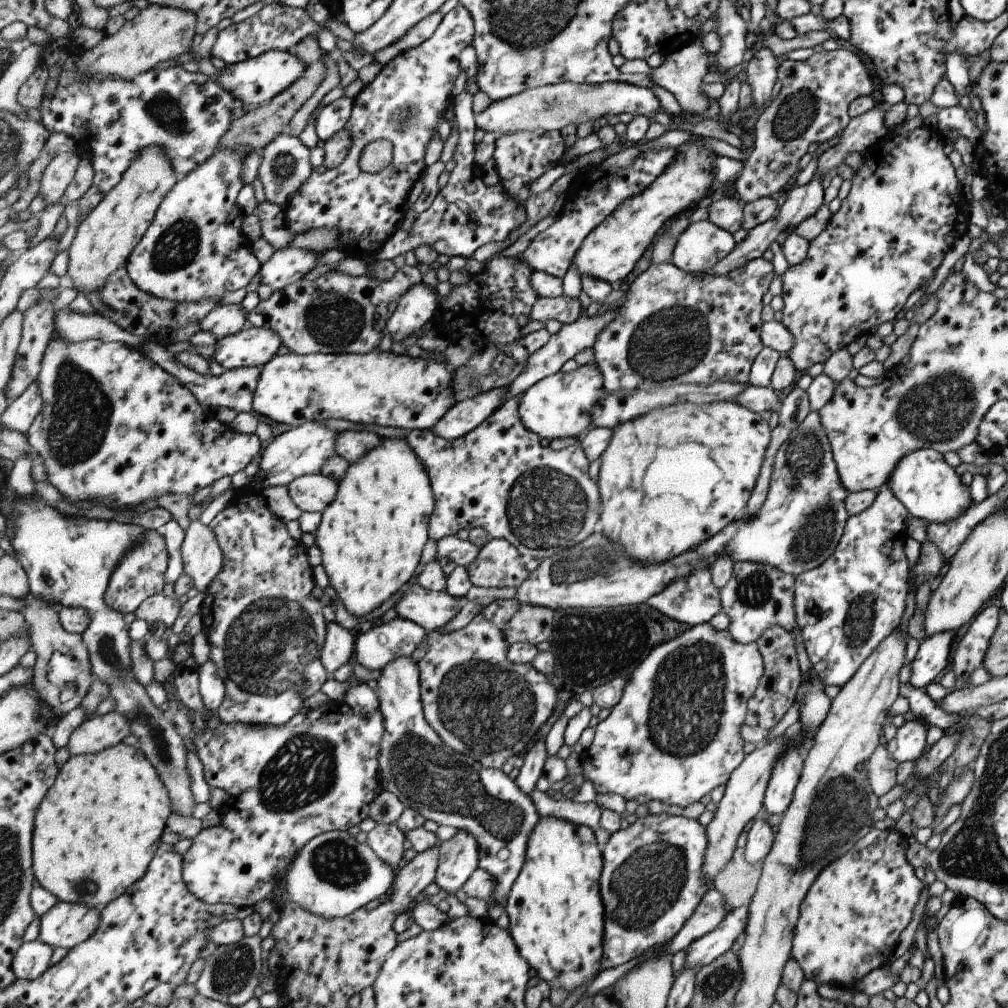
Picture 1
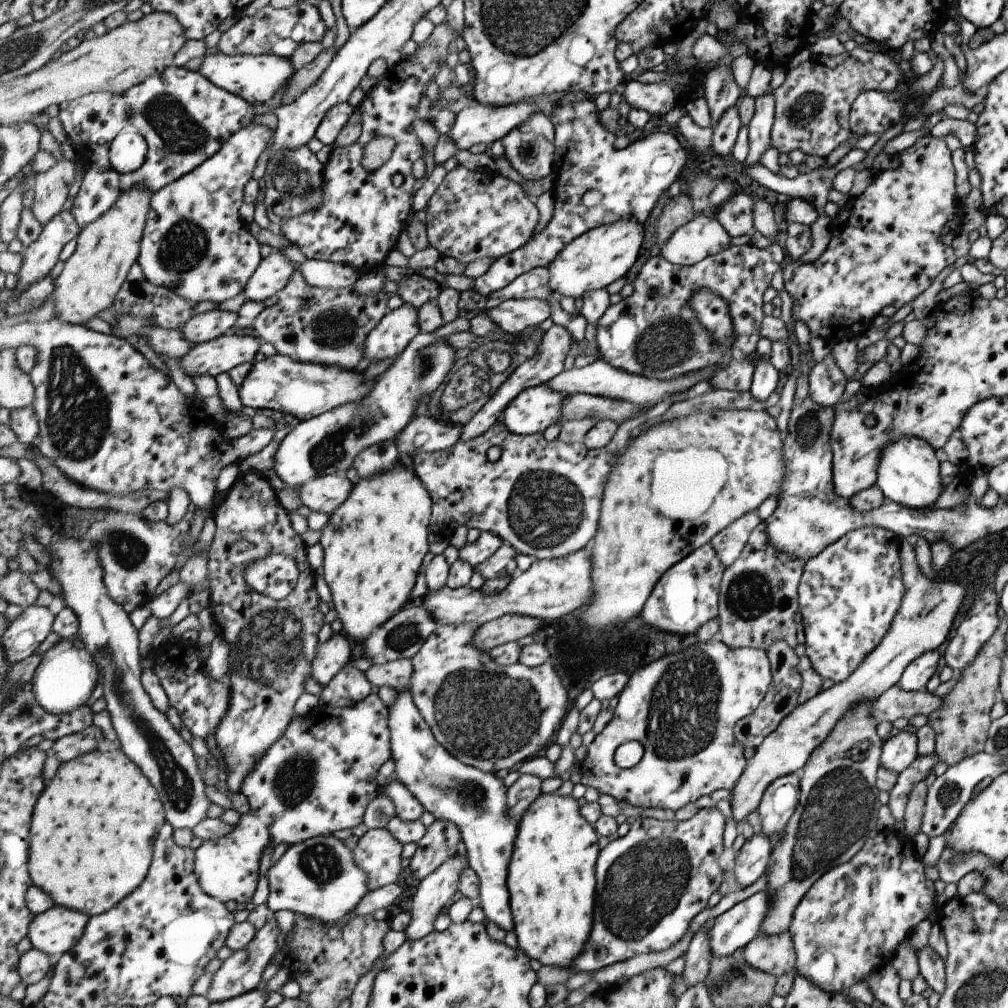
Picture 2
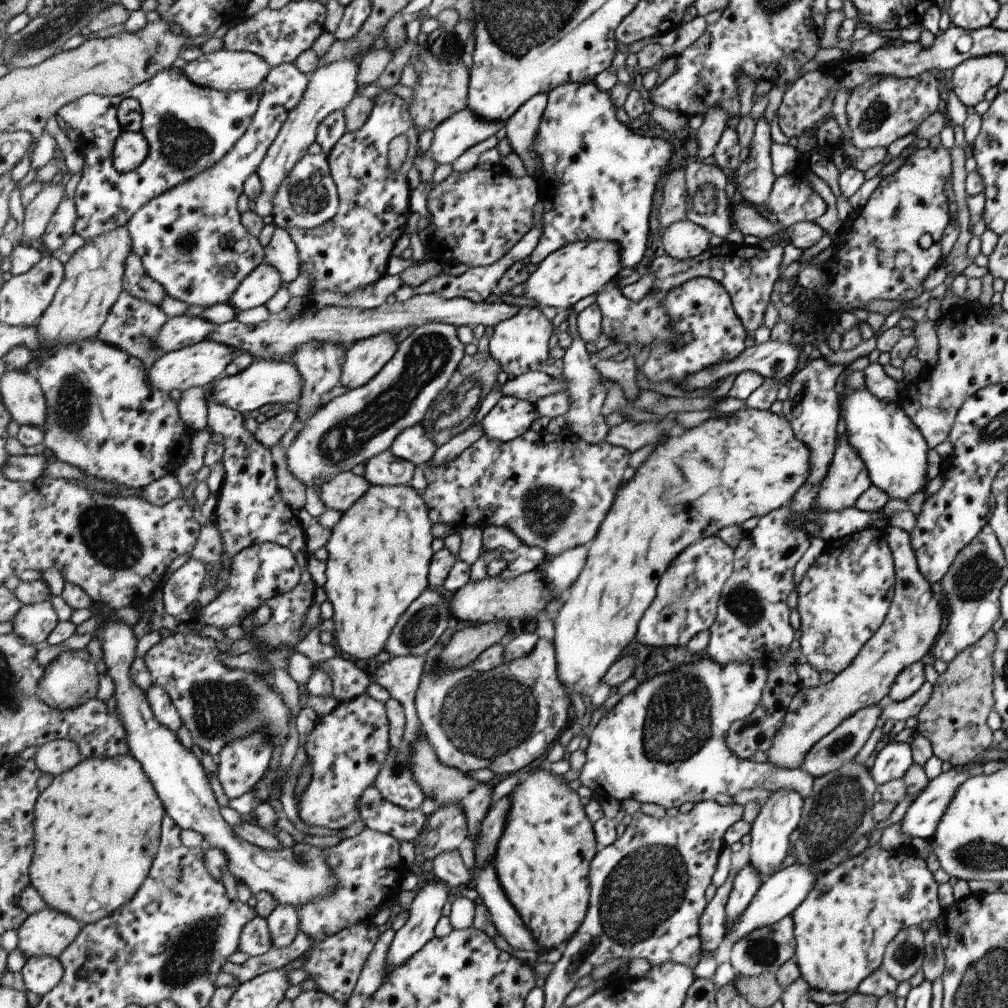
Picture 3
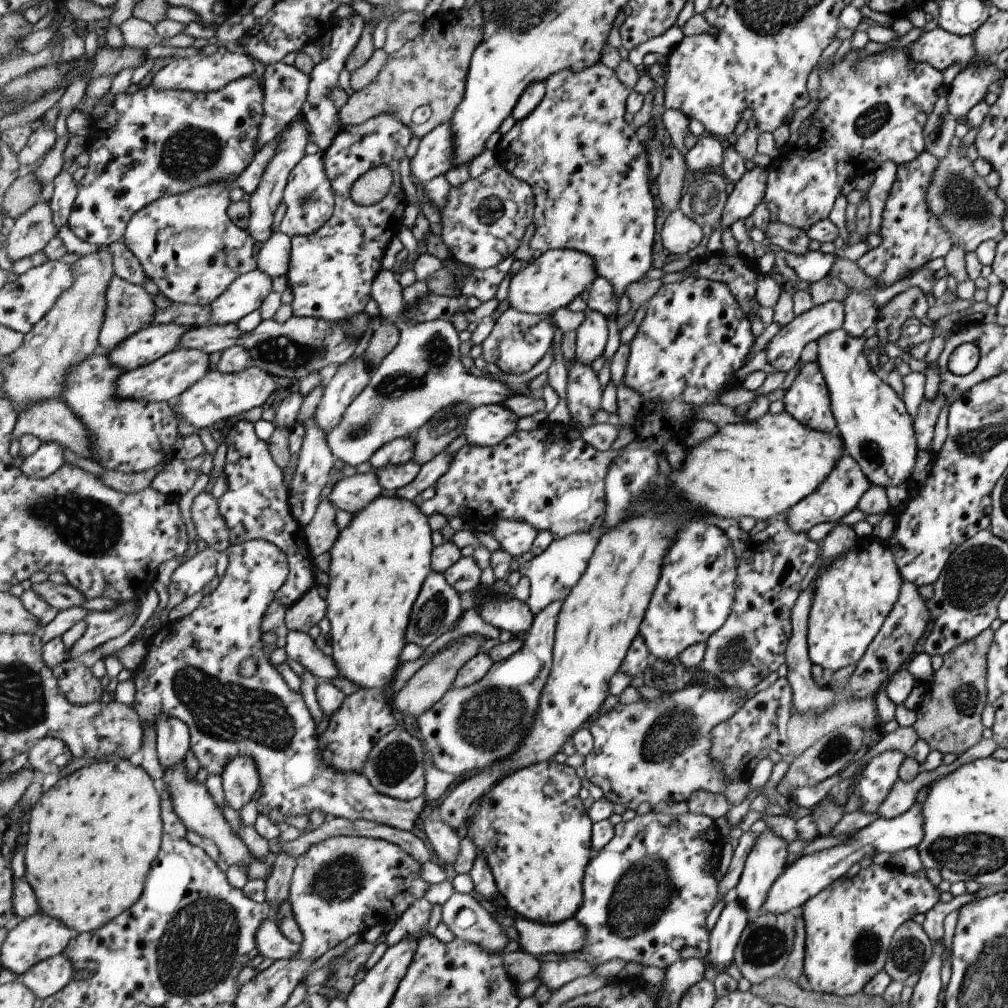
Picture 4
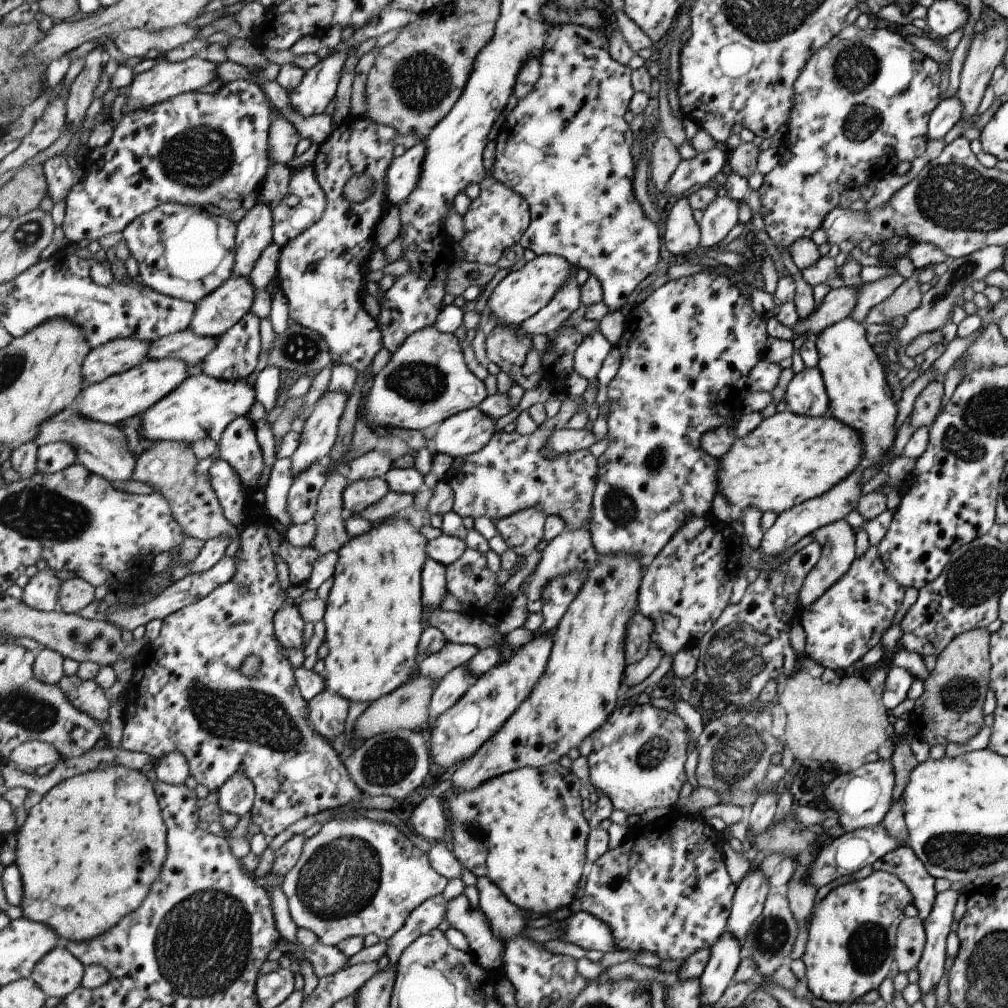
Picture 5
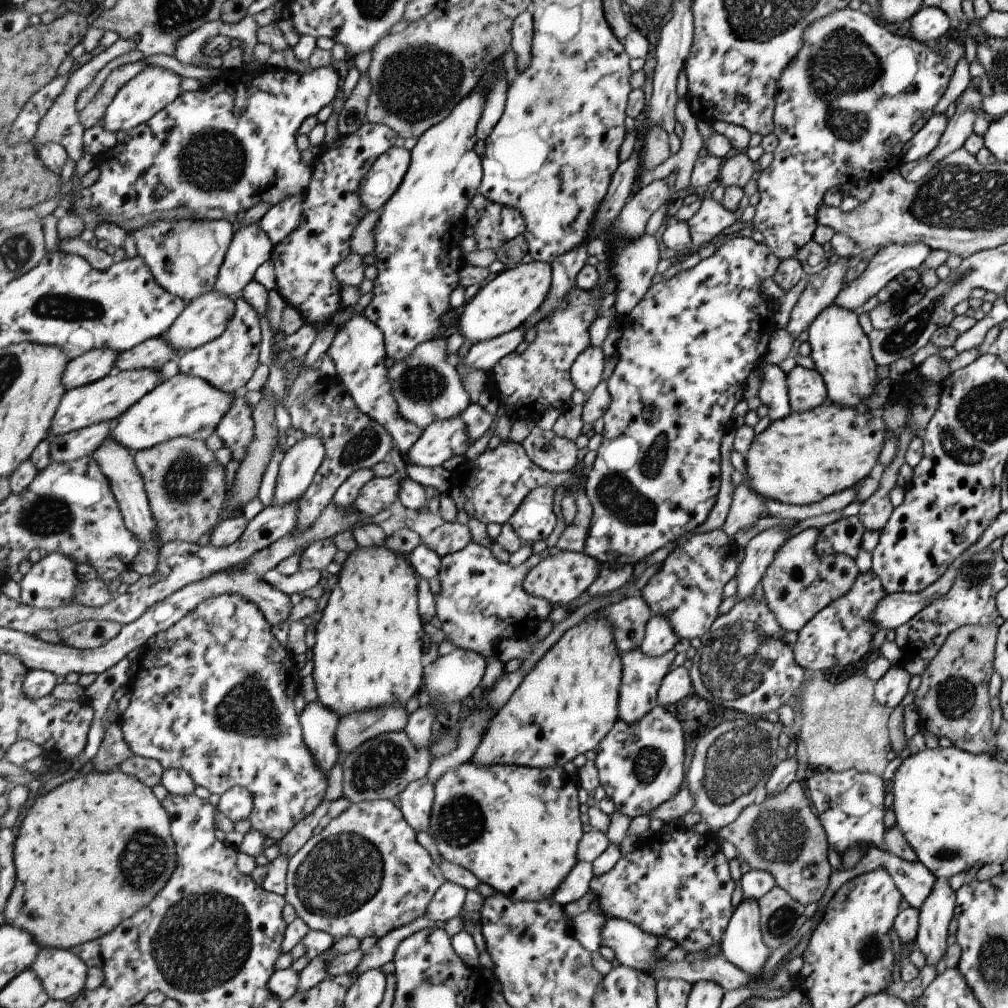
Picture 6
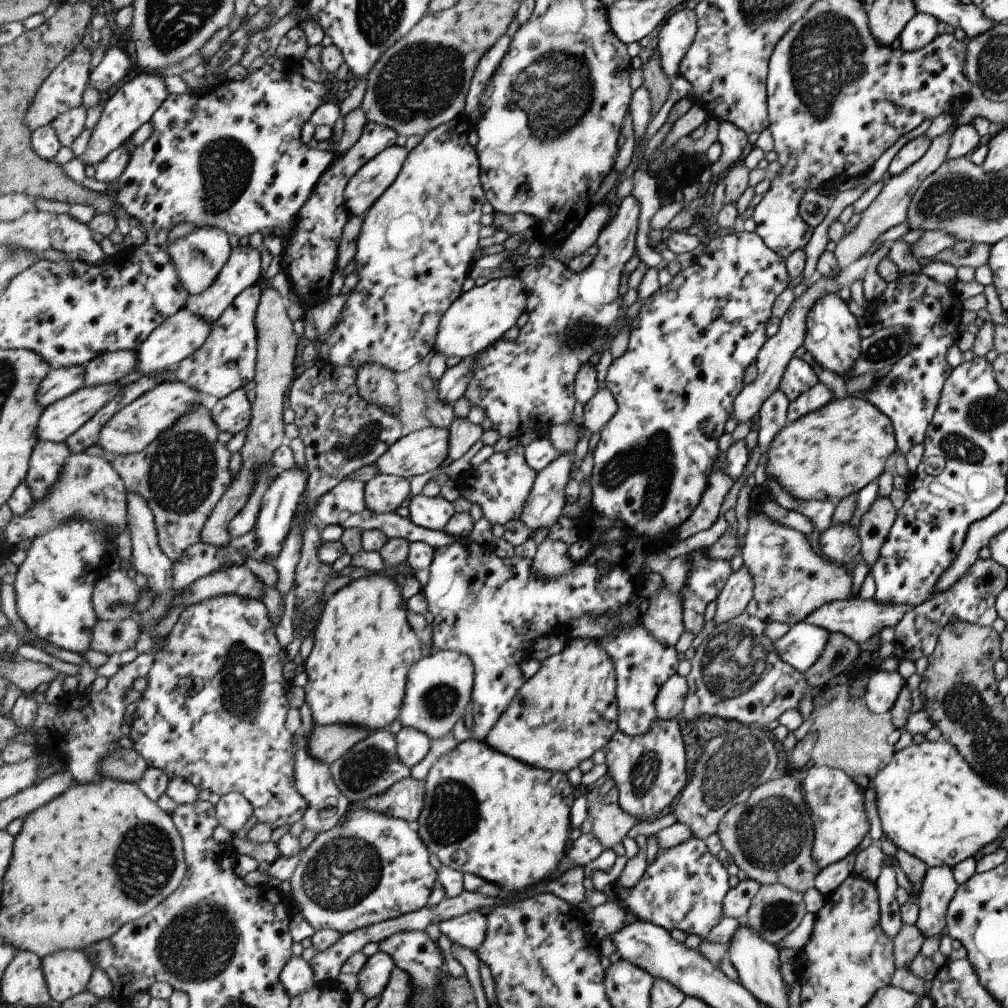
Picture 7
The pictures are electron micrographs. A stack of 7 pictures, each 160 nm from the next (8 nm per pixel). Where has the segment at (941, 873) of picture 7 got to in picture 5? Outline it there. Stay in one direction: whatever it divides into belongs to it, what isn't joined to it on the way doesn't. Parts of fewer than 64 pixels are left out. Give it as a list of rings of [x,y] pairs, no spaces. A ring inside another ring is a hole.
[[[946,889],[935,895],[931,912],[922,921],[924,926],[924,947],[916,969],[918,978],[916,985],[921,996],[927,992],[933,992],[939,978],[943,976],[947,968],[947,956],[945,954],[945,938],[951,932],[953,922],[953,907],[957,900],[957,892]]]

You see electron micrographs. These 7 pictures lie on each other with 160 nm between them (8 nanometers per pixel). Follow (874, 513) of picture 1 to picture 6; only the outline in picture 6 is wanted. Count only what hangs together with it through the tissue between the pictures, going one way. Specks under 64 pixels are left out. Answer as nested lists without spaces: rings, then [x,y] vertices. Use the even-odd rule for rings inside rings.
[[[871,571],[857,574],[855,582],[847,590],[847,594],[839,596],[835,602],[819,610],[799,632],[797,640],[791,646],[793,660],[803,670],[829,671],[836,666],[849,666],[861,660],[869,650],[871,638],[879,629],[871,622],[871,614],[877,602],[886,596],[880,586],[879,578]]]

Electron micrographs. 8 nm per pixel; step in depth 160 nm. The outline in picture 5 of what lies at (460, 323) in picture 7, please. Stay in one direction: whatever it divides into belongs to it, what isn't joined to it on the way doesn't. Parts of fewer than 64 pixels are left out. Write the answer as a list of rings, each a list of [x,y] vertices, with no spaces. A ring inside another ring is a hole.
[[[539,255],[527,262],[518,271],[510,273],[501,280],[489,296],[487,313],[493,313],[497,325],[522,325],[541,309],[545,309],[555,296],[575,274],[579,266],[559,255]]]

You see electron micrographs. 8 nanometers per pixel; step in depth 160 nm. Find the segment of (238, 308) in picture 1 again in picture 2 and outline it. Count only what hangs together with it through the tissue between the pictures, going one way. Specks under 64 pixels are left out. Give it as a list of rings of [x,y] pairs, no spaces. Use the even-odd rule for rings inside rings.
[[[213,310],[205,314],[191,318],[183,328],[183,336],[193,344],[200,344],[214,340],[223,334],[230,332],[238,325],[238,312],[225,312],[225,310]]]

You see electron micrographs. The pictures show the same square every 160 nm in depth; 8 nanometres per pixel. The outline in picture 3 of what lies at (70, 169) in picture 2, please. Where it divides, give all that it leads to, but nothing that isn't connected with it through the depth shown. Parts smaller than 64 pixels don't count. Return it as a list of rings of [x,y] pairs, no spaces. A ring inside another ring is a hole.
[[[49,182],[43,185],[41,192],[25,207],[22,244],[43,238],[51,219],[65,197],[65,185]]]

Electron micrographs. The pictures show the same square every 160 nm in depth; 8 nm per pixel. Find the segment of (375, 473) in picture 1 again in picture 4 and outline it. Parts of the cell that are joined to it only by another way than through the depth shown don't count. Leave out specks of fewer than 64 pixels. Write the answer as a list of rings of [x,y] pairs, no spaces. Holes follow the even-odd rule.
[[[388,492],[379,495],[375,501],[367,505],[360,513],[355,513],[349,526],[340,532],[339,538],[330,550],[332,563],[329,570],[330,581],[327,586],[328,595],[326,596],[326,601],[328,611],[326,616],[331,626],[328,634],[329,643],[333,650],[331,658],[333,658],[337,666],[341,669],[342,676],[359,684],[361,688],[383,689],[383,686],[385,686],[387,682],[392,684],[393,677],[399,671],[401,666],[400,654],[402,653],[403,647],[407,644],[407,642],[405,642],[405,632],[407,632],[407,626],[409,626],[409,620],[411,620],[411,610],[413,610],[413,604],[415,604],[418,599],[424,582],[432,571],[432,557],[435,550],[433,536],[434,530],[430,525],[430,518],[423,512],[419,501],[397,497],[394,492]]]

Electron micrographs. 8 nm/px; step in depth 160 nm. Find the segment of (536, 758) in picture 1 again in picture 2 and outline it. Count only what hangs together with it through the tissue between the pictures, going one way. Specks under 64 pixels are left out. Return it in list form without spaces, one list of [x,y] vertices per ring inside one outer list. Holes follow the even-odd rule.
[[[521,775],[508,788],[507,804],[509,804],[509,814],[513,818],[521,820],[542,793],[542,780],[539,776]]]

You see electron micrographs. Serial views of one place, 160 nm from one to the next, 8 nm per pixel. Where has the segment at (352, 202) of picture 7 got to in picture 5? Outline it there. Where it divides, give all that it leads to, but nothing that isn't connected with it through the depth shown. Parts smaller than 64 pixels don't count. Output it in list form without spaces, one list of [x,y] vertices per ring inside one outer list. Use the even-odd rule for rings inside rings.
[[[418,141],[400,157],[394,159],[386,177],[388,206],[401,204],[418,187],[428,151],[427,141]]]

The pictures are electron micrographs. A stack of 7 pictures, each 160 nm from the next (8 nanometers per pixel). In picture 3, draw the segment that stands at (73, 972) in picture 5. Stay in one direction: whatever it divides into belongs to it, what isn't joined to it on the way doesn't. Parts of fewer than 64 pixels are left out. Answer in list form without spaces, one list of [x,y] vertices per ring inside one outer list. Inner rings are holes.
[[[52,956],[31,957],[23,967],[22,976],[27,990],[44,997],[64,977],[63,963]]]

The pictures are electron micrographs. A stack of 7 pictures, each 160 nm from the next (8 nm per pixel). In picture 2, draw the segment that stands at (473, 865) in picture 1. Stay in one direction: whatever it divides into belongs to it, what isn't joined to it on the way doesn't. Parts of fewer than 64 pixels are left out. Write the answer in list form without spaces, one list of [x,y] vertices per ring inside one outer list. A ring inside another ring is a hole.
[[[467,855],[451,856],[434,874],[419,883],[413,896],[411,926],[405,930],[407,942],[423,940],[435,931],[433,924],[441,916],[443,908],[450,906],[460,896],[459,880],[467,866]]]

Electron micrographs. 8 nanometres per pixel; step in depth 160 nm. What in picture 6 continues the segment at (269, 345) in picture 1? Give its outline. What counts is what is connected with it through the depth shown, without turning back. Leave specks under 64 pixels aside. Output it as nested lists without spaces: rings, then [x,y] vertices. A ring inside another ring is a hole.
[[[142,369],[114,371],[98,382],[68,390],[67,394],[63,396],[63,401],[59,404],[59,409],[55,412],[50,432],[53,432],[53,435],[63,436],[63,434],[99,424],[103,420],[118,420],[119,416],[123,416],[143,396],[153,392],[159,384],[163,384],[163,376],[159,370]]]

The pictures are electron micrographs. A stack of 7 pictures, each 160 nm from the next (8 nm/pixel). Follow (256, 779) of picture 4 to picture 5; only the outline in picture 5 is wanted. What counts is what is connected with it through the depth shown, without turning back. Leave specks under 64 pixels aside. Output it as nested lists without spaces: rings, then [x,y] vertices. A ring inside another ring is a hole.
[[[245,773],[231,777],[217,792],[218,803],[223,811],[244,817],[253,810],[255,784]]]

